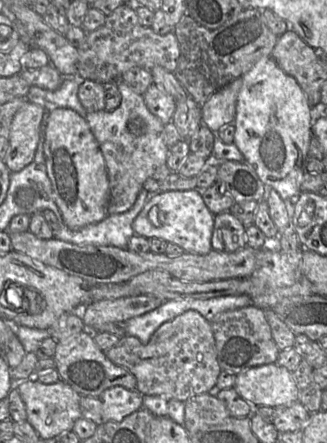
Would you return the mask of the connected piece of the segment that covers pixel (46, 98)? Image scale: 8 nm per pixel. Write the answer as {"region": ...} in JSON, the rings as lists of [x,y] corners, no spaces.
{"region":[[[63,77],[60,86],[56,90],[46,90],[37,86],[30,86],[27,99],[45,107],[45,110],[69,108],[76,111],[83,118],[87,111],[78,98],[80,81],[78,78]]]}

